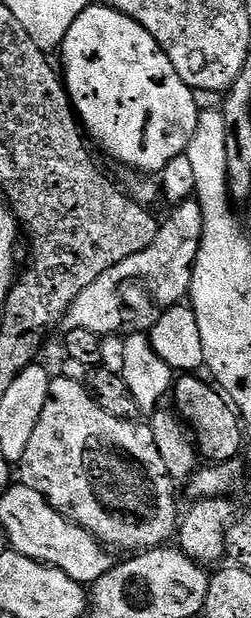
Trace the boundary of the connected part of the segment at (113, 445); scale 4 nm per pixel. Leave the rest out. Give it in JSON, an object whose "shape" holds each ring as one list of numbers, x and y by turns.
{"shape":[[57,377,50,382,47,405,39,413,39,425,31,433,31,441,19,464,19,481,35,493,43,493,46,501,72,523,87,529,110,548,122,547,125,553,163,547,178,534,178,484,167,473,167,464,155,445,148,422,120,419,107,413,90,395,84,382]]}

